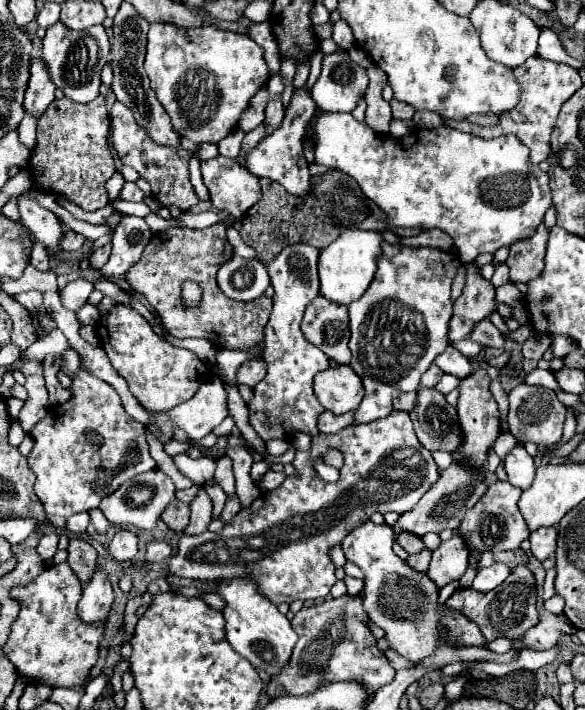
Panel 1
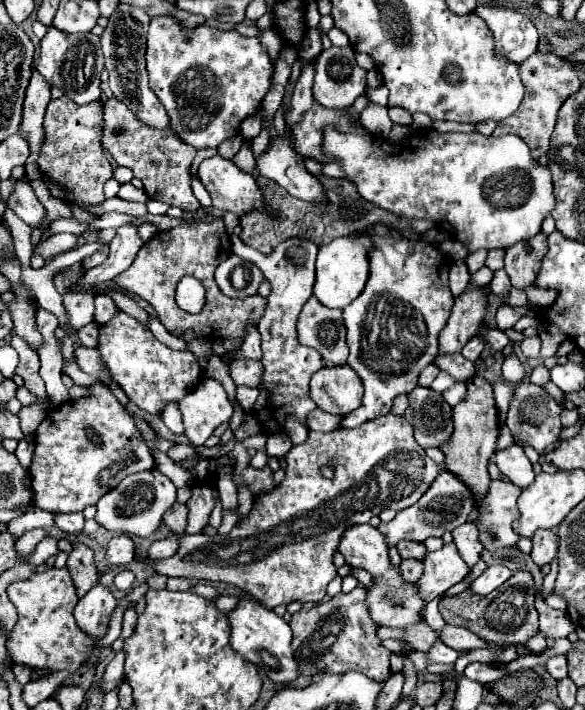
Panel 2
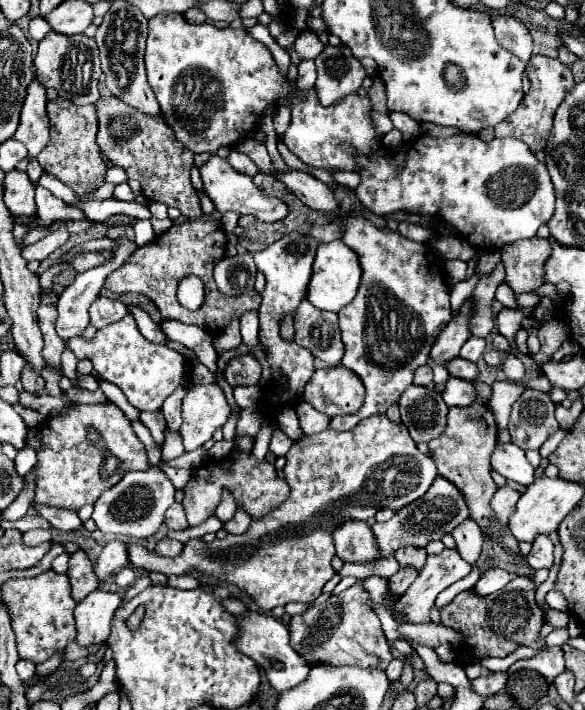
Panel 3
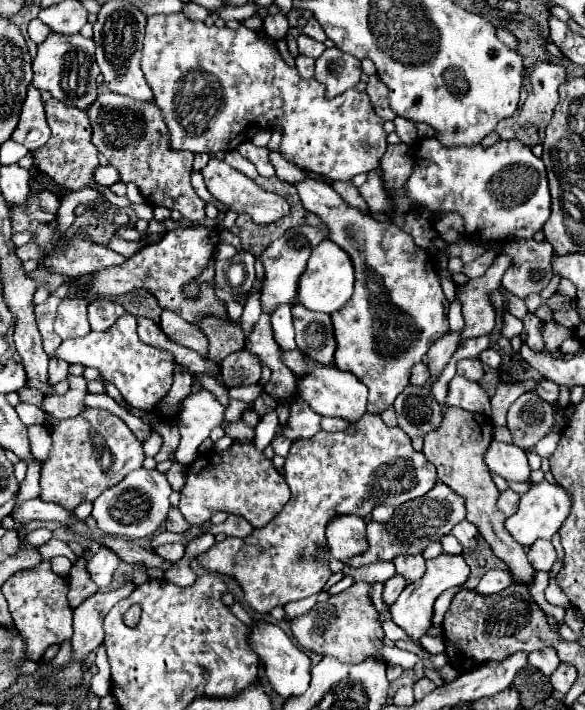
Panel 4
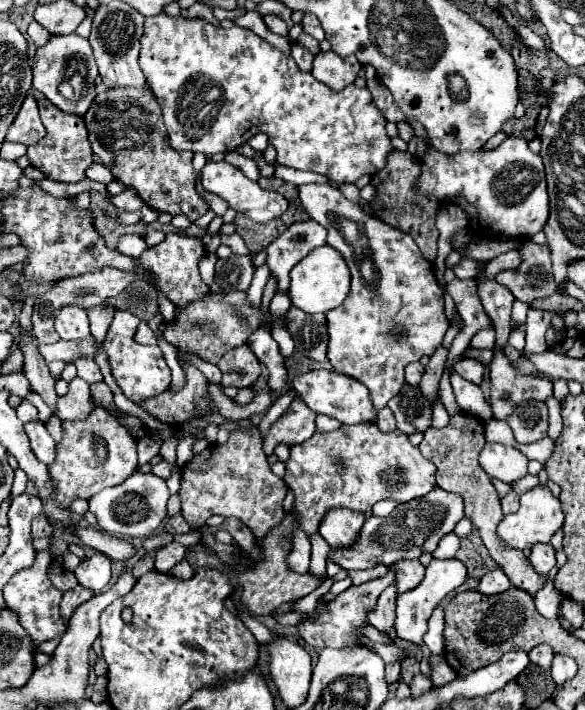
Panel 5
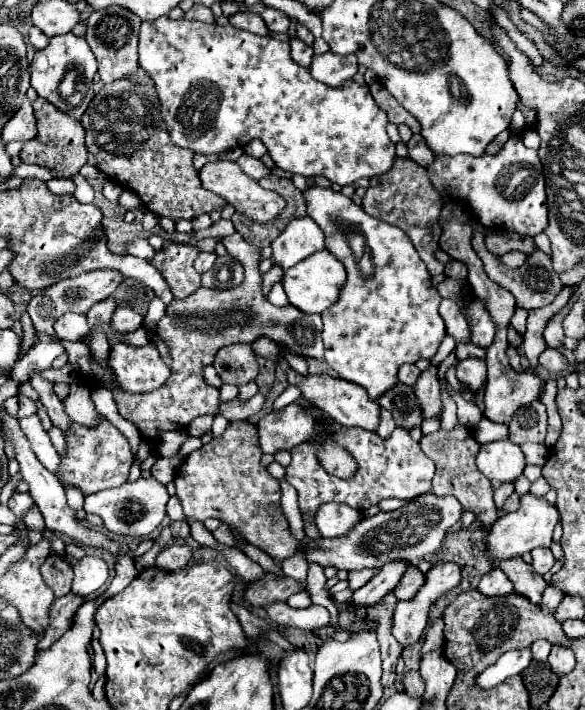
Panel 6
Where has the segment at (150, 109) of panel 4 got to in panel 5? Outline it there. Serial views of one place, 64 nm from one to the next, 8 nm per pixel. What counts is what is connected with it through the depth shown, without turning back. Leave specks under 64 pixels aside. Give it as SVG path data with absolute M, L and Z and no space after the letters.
M110 88L100 92L88 112L84 122L90 134L90 144L94 154L108 166L116 180L134 188L138 196L154 210L164 210L174 214L184 214L190 222L196 222L208 212L208 204L198 196L194 188L196 172L192 168L192 152L178 152L168 144L166 126L162 120L162 110L154 96L140 92L136 88Z

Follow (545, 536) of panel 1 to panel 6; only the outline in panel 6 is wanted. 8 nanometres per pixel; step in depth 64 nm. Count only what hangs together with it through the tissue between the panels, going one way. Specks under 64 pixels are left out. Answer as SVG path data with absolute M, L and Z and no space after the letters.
M534 548L532 550L532 568L538 574L546 574L554 566L554 556L550 548Z

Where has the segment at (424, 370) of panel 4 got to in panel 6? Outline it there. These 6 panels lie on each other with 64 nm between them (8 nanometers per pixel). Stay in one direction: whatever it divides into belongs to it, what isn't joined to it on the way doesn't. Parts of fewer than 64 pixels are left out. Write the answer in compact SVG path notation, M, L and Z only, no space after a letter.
M404 364L404 366L400 366L400 382L402 384L414 386L418 376L420 376L420 370L418 370L416 364Z

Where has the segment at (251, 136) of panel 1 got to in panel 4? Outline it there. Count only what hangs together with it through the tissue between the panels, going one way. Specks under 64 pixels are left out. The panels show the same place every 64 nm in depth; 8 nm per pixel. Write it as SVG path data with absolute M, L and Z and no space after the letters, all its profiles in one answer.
M230 150L228 154L226 154L226 164L230 164L232 168L236 168L238 172L242 172L242 174L246 174L248 178L256 178L258 176L258 172L256 172L256 166L250 162L250 160L246 160L240 152L236 152L236 150Z

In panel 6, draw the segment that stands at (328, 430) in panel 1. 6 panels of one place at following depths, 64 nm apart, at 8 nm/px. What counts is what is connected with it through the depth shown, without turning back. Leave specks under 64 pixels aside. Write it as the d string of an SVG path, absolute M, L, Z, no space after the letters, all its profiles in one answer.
M288 404L280 412L270 412L258 422L260 448L264 454L290 450L314 434L314 416L302 404Z

